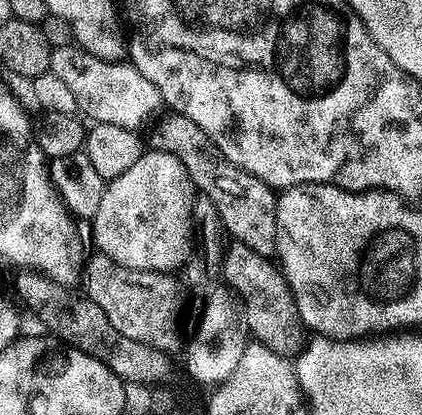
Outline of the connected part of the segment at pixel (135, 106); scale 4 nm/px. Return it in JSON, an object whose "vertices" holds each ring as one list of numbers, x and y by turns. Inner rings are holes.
{"vertices":[[74,44,69,46,55,46,51,51,51,68,50,72,57,76,68,86,75,97,75,105,92,123,104,122,105,124,121,124,121,128,142,131,143,125,147,122,147,117,155,110,155,105,160,105,159,90,141,76,141,72,128,64,126,61,110,62,101,60,101,56,93,56,85,52,80,46]]}

